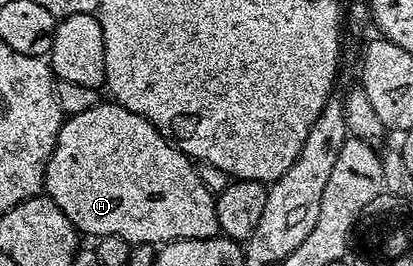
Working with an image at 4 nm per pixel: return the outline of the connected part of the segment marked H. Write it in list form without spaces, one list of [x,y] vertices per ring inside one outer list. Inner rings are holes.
[[[113,100],[99,101],[88,112],[71,114],[63,121],[46,165],[44,190],[82,236],[120,236],[132,244],[165,244],[182,238],[212,238],[219,233],[215,195],[201,182],[192,159],[174,143],[167,142],[144,116],[128,112],[128,108]]]

